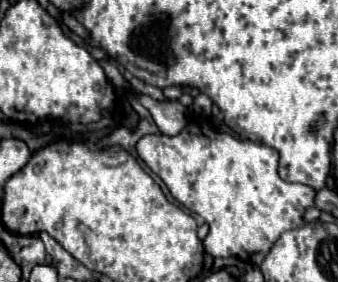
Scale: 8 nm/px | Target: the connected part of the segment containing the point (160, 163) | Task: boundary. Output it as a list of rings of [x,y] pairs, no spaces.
[[[196,116],[196,124],[186,124],[176,136],[146,134],[138,140],[136,150],[138,156],[146,162],[146,166],[164,180],[170,194],[190,212],[196,212],[208,222],[210,232],[204,238],[204,248],[214,258],[238,256],[244,262],[260,266],[278,236],[286,230],[300,228],[304,224],[304,212],[314,206],[314,188],[306,184],[292,184],[280,178],[278,152],[274,148],[250,140],[244,142],[232,134],[212,130],[208,118],[204,116]]]

